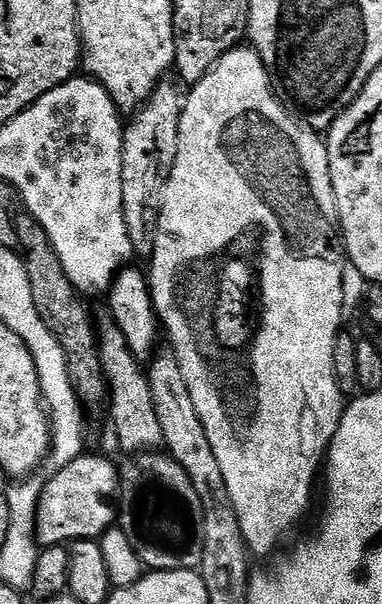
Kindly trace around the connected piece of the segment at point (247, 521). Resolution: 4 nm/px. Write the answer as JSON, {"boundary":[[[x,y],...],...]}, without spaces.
{"boundary":[[[236,48],[230,50],[223,59],[204,76],[200,82],[194,83],[190,87],[191,95],[186,95],[183,111],[181,112],[181,128],[179,129],[179,147],[177,148],[177,160],[171,169],[171,175],[167,178],[167,187],[163,189],[163,203],[159,209],[159,219],[157,220],[157,232],[151,254],[151,270],[149,269],[149,281],[151,284],[151,299],[155,305],[156,315],[161,323],[162,329],[171,337],[170,349],[181,368],[181,376],[185,376],[185,384],[189,384],[189,396],[193,396],[193,408],[197,408],[197,416],[201,416],[201,424],[205,424],[205,436],[209,436],[209,444],[213,448],[213,453],[217,455],[217,464],[221,464],[221,473],[225,476],[225,488],[229,488],[229,500],[233,500],[233,508],[237,512],[237,520],[241,524],[241,532],[247,541],[248,551],[259,558],[266,554],[271,554],[291,533],[295,530],[295,525],[307,514],[307,509],[311,506],[311,493],[315,490],[315,473],[320,473],[324,465],[327,451],[331,449],[331,442],[335,438],[335,433],[339,427],[339,422],[343,419],[345,409],[345,396],[339,390],[339,385],[333,372],[333,348],[338,340],[341,331],[344,329],[343,317],[343,273],[348,266],[347,255],[343,248],[343,235],[339,232],[339,217],[337,216],[337,200],[333,196],[333,180],[331,179],[331,165],[329,164],[329,152],[327,143],[310,126],[304,124],[292,111],[288,110],[279,97],[271,89],[271,77],[267,75],[265,64],[261,56],[250,48]]]}

